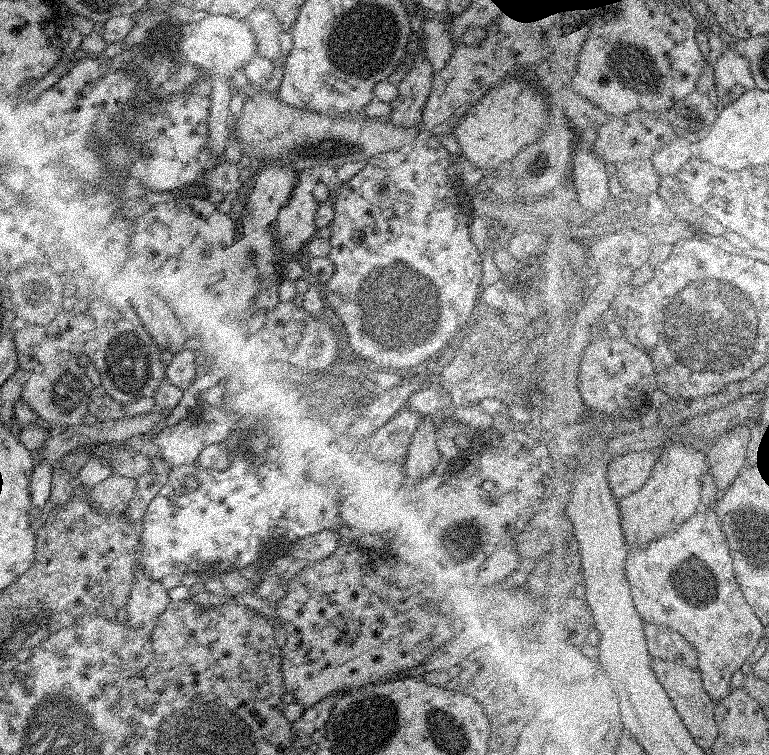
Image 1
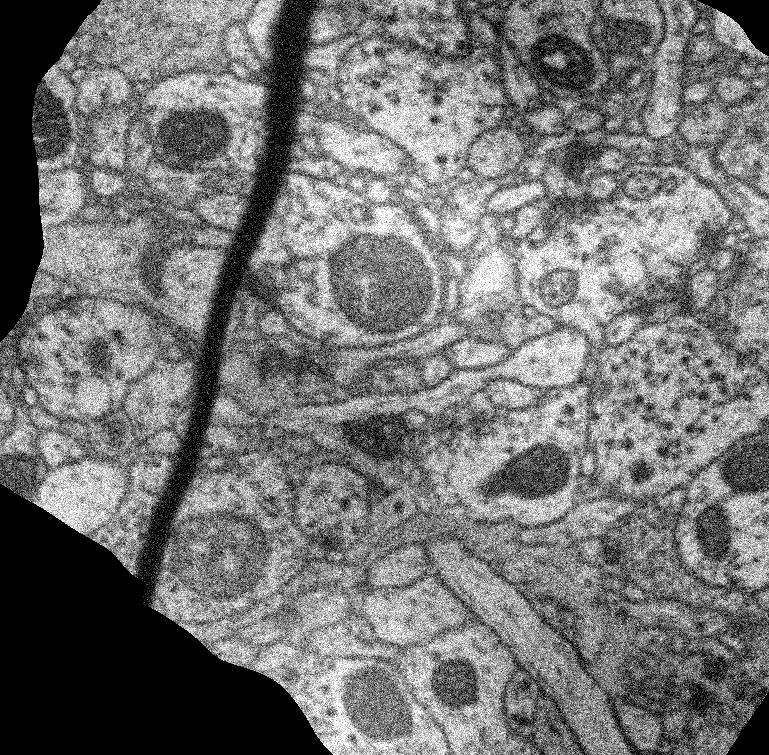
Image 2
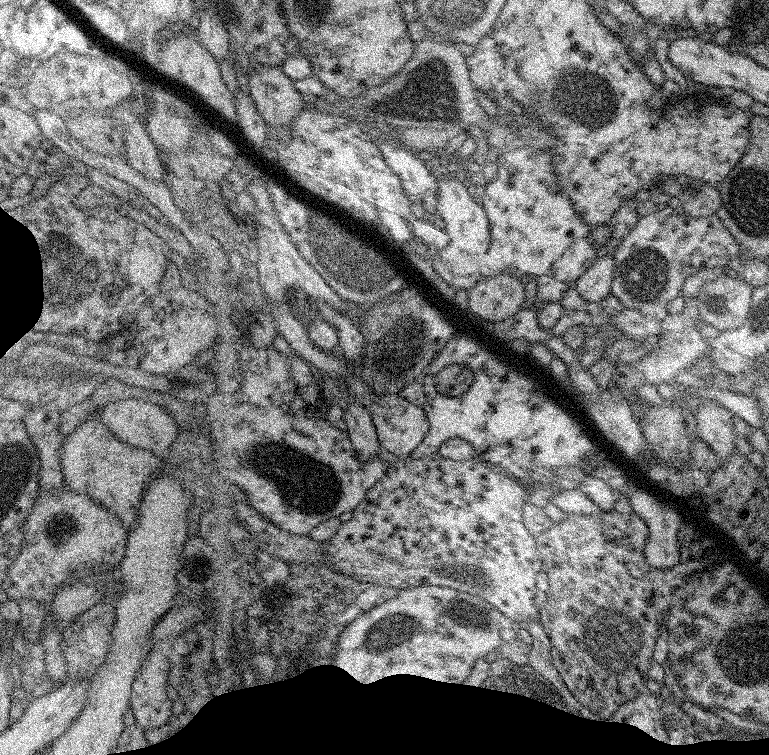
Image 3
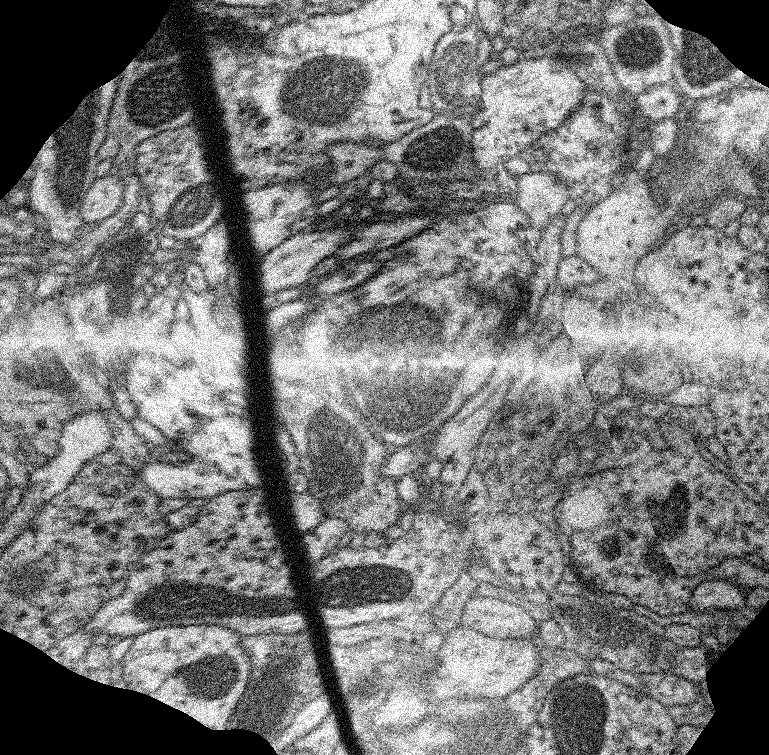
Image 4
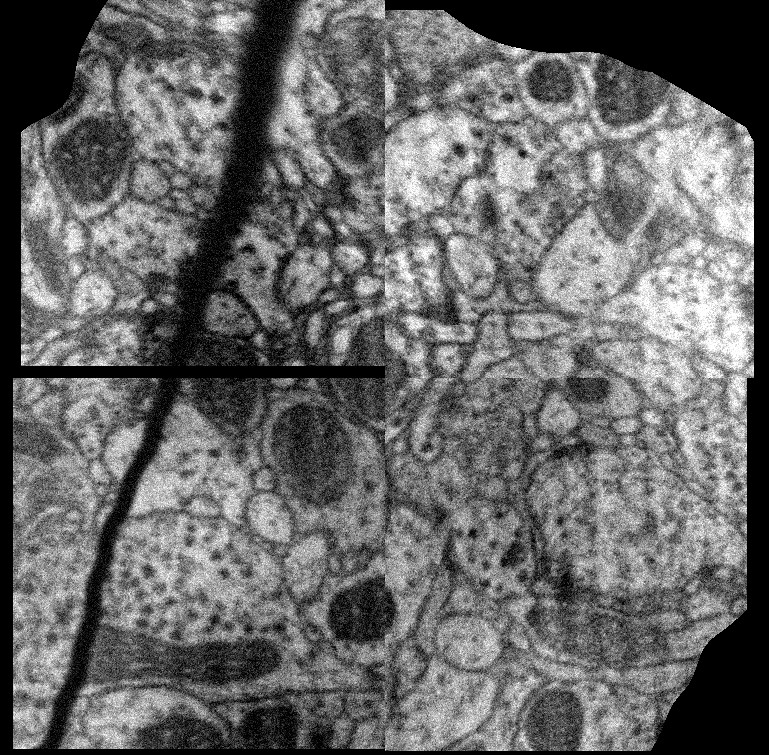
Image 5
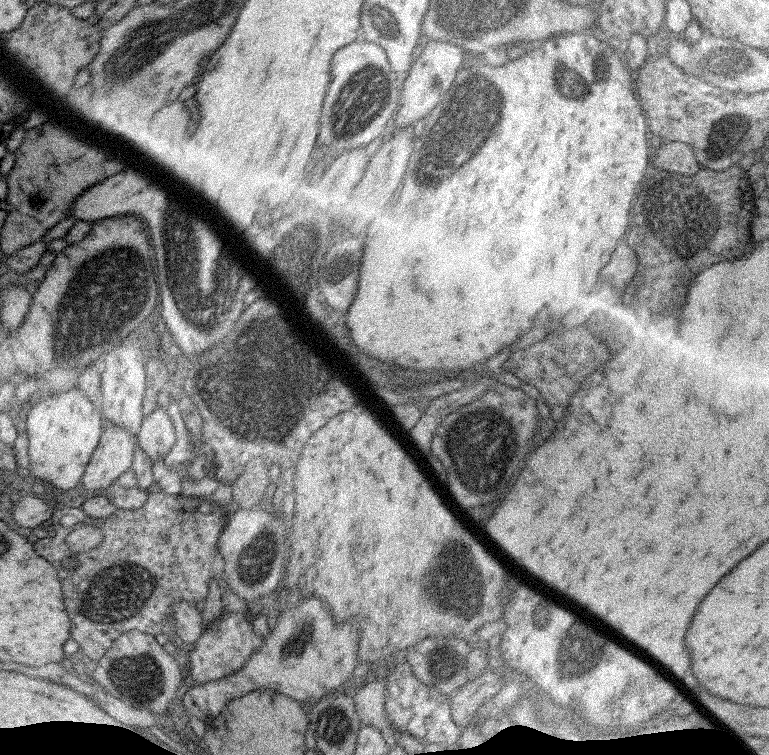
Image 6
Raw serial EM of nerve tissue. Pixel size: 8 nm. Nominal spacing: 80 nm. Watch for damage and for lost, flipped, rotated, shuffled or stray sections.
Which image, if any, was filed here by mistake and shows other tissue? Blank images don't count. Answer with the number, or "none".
6

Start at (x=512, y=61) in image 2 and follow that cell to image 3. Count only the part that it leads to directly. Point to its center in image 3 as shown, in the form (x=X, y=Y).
(x=593, y=286)

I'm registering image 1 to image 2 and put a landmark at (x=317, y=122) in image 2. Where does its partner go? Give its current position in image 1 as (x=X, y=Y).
(x=260, y=209)

